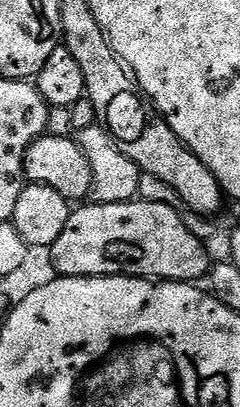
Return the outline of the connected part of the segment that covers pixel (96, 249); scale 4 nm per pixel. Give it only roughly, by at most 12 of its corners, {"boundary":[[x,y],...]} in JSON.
{"boundary":[[93,201],[50,248],[57,275],[195,283],[208,246],[177,207]]}

